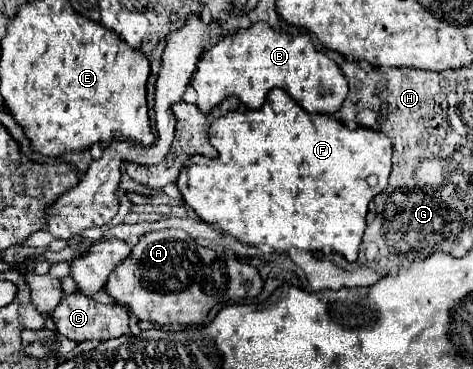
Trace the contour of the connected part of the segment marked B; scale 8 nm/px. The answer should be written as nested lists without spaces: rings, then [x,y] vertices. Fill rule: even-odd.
[[[263,21],[253,23],[251,27],[241,29],[231,37],[223,37],[213,49],[205,51],[197,65],[197,71],[191,77],[191,87],[197,91],[197,107],[203,113],[209,113],[215,105],[219,105],[227,97],[239,97],[239,101],[247,109],[259,109],[265,103],[269,89],[275,87],[287,91],[307,113],[321,113],[321,115],[333,115],[347,97],[347,81],[341,69],[325,53],[313,47],[309,35],[279,35],[269,25],[263,25]]]

